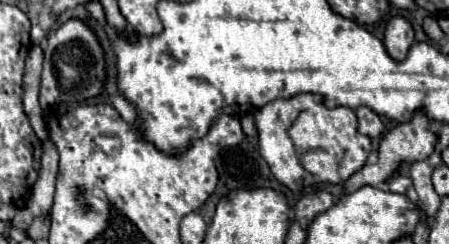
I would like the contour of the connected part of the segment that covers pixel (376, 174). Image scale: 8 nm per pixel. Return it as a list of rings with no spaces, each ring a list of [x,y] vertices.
[[[417,112],[409,122],[395,126],[383,140],[379,146],[379,160],[377,164],[365,164],[359,172],[355,172],[347,182],[345,188],[347,192],[359,190],[361,186],[369,184],[369,186],[379,186],[381,182],[385,182],[393,170],[397,170],[397,166],[401,162],[413,162],[417,158],[429,158],[429,154],[433,154],[433,134],[429,134],[429,120],[425,118],[425,112]]]

